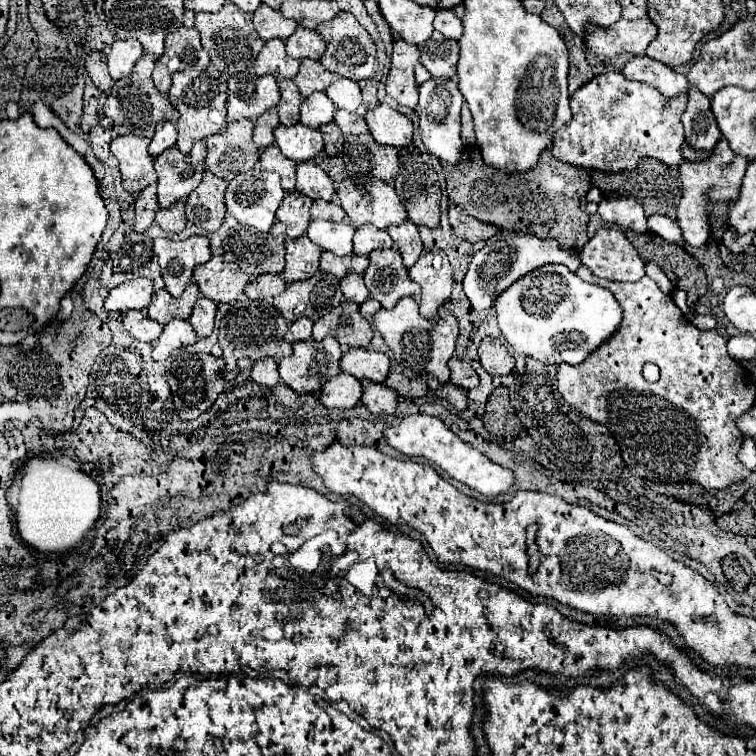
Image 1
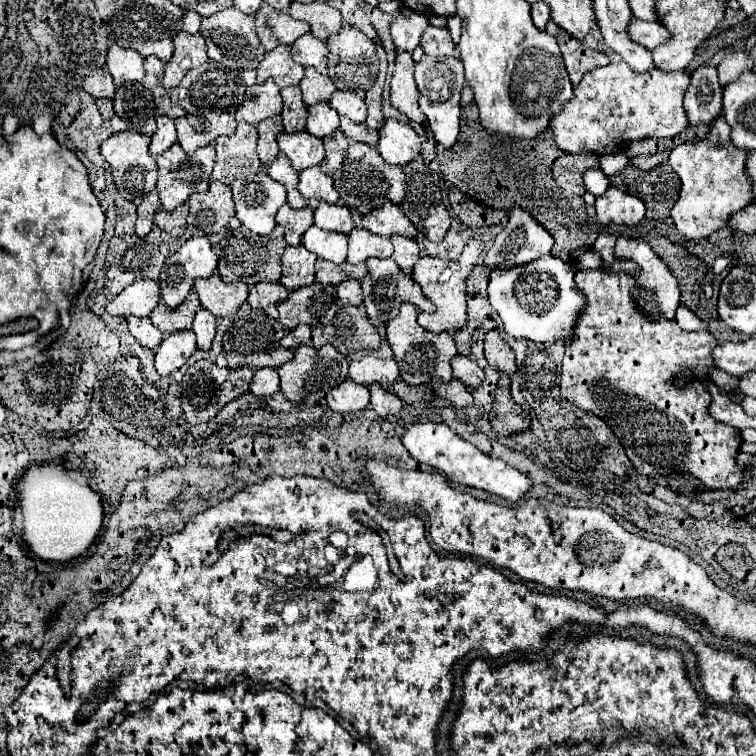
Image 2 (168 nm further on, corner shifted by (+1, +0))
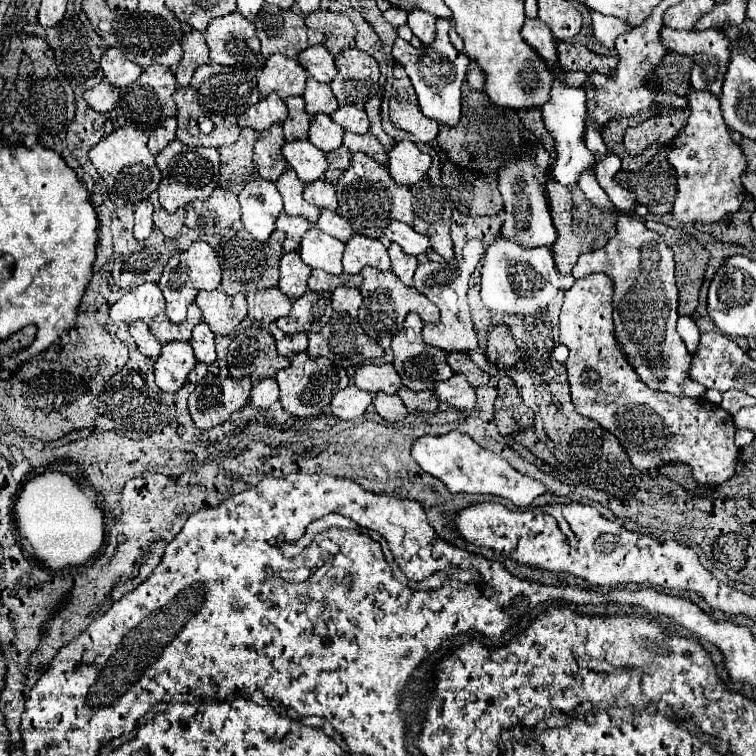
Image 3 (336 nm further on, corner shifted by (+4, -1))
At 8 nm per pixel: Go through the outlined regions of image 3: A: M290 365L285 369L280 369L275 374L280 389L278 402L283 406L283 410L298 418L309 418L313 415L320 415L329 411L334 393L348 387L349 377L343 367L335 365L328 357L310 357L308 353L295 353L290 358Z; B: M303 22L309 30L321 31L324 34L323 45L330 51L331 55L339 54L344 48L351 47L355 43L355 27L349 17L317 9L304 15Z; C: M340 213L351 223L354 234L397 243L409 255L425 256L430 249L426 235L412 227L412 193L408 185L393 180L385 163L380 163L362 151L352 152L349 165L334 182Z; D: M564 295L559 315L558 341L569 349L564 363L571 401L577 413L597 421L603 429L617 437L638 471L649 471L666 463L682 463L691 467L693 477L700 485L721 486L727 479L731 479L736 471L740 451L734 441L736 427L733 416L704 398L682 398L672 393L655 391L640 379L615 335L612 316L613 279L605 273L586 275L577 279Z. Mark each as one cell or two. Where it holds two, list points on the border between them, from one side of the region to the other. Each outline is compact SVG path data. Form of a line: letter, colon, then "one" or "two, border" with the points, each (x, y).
A: one
B: one
C: two, border (411, 225), (394, 219), (383, 230), (383, 239)
D: one

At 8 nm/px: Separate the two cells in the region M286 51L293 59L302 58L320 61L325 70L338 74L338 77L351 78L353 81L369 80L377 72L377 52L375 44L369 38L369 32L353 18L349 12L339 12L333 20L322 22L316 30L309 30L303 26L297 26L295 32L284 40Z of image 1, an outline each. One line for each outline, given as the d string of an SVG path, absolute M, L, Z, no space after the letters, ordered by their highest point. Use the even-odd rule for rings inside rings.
M339 12L333 20L317 25L316 31L323 37L326 49L320 58L325 70L338 74L338 77L351 78L353 81L369 80L377 72L377 52L375 44L369 38L369 32L353 18L349 12Z
M297 26L295 32L284 40L286 51L293 59L302 60L302 58L320 61L325 52L326 43L323 37L316 30L309 30L303 26Z

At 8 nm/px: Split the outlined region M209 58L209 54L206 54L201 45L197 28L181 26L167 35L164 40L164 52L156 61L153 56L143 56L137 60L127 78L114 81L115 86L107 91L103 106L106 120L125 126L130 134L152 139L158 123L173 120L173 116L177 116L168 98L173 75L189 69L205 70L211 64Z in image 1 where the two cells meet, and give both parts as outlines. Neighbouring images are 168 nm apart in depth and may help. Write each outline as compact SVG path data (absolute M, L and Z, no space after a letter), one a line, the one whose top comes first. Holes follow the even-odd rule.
M181 26L167 35L164 52L156 59L151 73L155 89L168 93L175 73L189 69L205 70L211 64L209 58L201 45L197 28Z
M143 56L137 60L127 78L114 81L113 88L107 91L107 99L103 106L103 113L106 120L112 121L115 125L125 126L130 134L136 134L152 139L157 124L166 120L173 120L175 108L169 102L168 93L159 92L151 79L151 73L155 66L153 56Z

